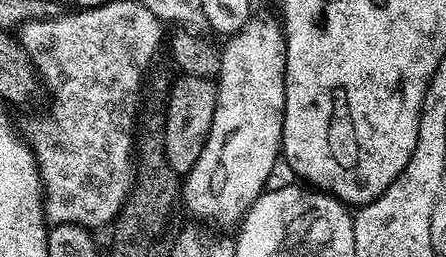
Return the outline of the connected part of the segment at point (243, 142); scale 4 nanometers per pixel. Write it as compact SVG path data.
M253 20L246 28L227 39L220 53L220 72L216 88L214 124L210 124L210 136L206 136L206 148L194 168L182 182L182 206L196 218L213 222L216 226L235 227L247 215L251 206L263 195L269 185L268 177L281 157L284 140L284 69L286 68L286 44L284 31L272 22Z

